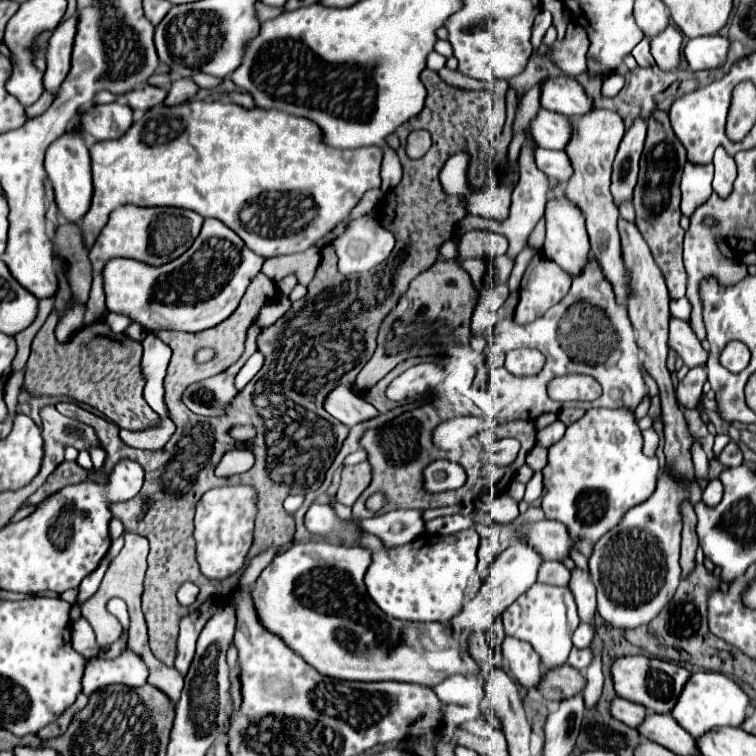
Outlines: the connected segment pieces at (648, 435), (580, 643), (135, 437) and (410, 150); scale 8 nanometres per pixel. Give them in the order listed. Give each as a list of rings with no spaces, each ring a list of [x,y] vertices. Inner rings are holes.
[[[655,429],[643,431],[643,453],[645,453],[647,457],[653,457],[653,455],[655,455],[657,445],[659,445],[659,437],[657,437]]]
[[[581,623],[581,625],[575,629],[571,641],[573,641],[573,645],[575,645],[577,649],[587,649],[587,647],[591,645],[593,633],[595,633],[595,631],[593,631],[593,627],[591,627],[589,623]]]
[[[121,433],[121,439],[129,445],[129,447],[137,447],[137,449],[147,449],[147,451],[157,451],[163,449],[167,439],[173,433]]]
[[[413,131],[409,137],[407,137],[407,145],[405,145],[405,153],[411,157],[411,159],[417,159],[417,157],[423,157],[431,147],[431,137],[427,131]]]

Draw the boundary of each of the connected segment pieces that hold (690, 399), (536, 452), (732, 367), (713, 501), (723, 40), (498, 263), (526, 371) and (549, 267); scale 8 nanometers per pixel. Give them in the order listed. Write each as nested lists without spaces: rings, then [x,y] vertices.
[[[705,367],[691,369],[687,373],[687,377],[683,381],[679,381],[679,385],[677,385],[677,401],[687,409],[695,409],[699,403],[701,389],[703,389],[705,381],[707,381]]]
[[[535,445],[535,447],[527,453],[527,465],[529,465],[533,471],[541,471],[541,469],[547,465],[547,449]]]
[[[731,341],[727,343],[727,347],[721,351],[719,355],[719,363],[731,371],[731,373],[737,373],[737,371],[743,371],[749,363],[749,351],[747,351],[747,345],[739,343],[739,341]]]
[[[711,479],[707,483],[707,487],[703,489],[703,501],[709,507],[713,507],[713,505],[717,505],[721,501],[721,497],[723,497],[723,485],[721,485],[721,481],[719,479]]]
[[[707,35],[689,39],[687,45],[683,47],[683,55],[691,71],[703,71],[703,69],[715,69],[721,63],[725,63],[727,49],[729,49],[727,37]]]
[[[507,255],[497,257],[495,259],[495,277],[497,277],[497,283],[507,283],[511,269],[513,269],[513,261],[509,261]]]
[[[515,349],[507,353],[505,367],[513,375],[537,375],[543,369],[543,355],[535,349]]]
[[[537,253],[527,265],[521,281],[515,321],[519,325],[535,321],[549,307],[557,305],[567,295],[569,287],[571,277],[551,259],[545,259],[543,253]]]

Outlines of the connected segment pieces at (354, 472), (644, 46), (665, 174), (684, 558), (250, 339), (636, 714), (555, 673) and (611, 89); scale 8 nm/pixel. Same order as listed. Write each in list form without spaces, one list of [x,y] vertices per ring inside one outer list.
[[[369,463],[345,465],[341,471],[341,487],[335,497],[341,505],[351,507],[369,483],[371,483],[371,465]]]
[[[647,37],[635,45],[635,49],[633,49],[631,55],[635,57],[635,61],[637,61],[639,67],[653,67],[655,65],[655,59],[653,59],[653,55],[649,51],[649,39]]]
[[[651,115],[649,117],[649,131],[645,149],[641,155],[641,167],[639,167],[639,179],[633,191],[633,207],[635,207],[635,225],[641,231],[643,239],[647,241],[655,263],[659,265],[663,277],[667,279],[669,295],[671,299],[685,297],[687,289],[687,273],[681,259],[681,243],[683,243],[683,229],[679,225],[681,221],[681,191],[679,181],[683,173],[683,165],[687,161],[685,147],[679,143],[677,137],[665,139],[663,125]]]
[[[683,501],[681,507],[681,515],[683,515],[683,539],[681,539],[681,569],[683,569],[683,577],[687,577],[695,565],[695,551],[697,551],[697,533],[695,533],[695,511],[693,505]]]
[[[253,323],[249,329],[247,329],[247,336],[245,339],[245,351],[243,351],[243,357],[249,359],[249,357],[258,351],[257,349],[257,337],[260,333],[261,327],[257,323]]]
[[[615,697],[611,701],[609,711],[611,711],[611,717],[617,717],[621,723],[627,723],[629,727],[637,727],[645,719],[645,709],[641,705],[635,705],[621,697]]]
[[[565,663],[563,667],[543,671],[537,691],[547,701],[561,701],[561,699],[573,697],[583,687],[585,687],[585,677],[577,669],[573,669],[571,665]]]
[[[612,73],[603,80],[602,93],[607,97],[614,97],[624,86],[623,76]]]

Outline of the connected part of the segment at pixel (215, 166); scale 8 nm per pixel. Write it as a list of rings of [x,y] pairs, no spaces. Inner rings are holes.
[[[187,101],[183,105],[175,105],[175,107],[163,107],[163,105],[155,105],[151,107],[139,121],[135,121],[131,125],[131,129],[115,141],[97,141],[95,145],[91,145],[89,149],[91,155],[91,169],[93,169],[93,201],[91,201],[91,209],[87,211],[87,215],[81,221],[83,227],[83,237],[87,247],[91,247],[97,239],[97,235],[101,233],[101,227],[107,223],[109,213],[119,207],[119,205],[139,205],[139,207],[155,207],[155,205],[163,205],[163,207],[181,207],[181,209],[191,209],[203,217],[215,217],[219,221],[223,221],[229,229],[233,229],[249,249],[253,249],[255,253],[263,255],[263,257],[277,257],[277,255],[287,255],[287,253],[299,253],[305,251],[307,247],[311,247],[319,237],[323,237],[325,233],[329,233],[337,223],[341,223],[349,211],[357,205],[357,201],[363,197],[365,191],[381,187],[381,159],[383,159],[383,151],[379,151],[379,147],[363,147],[363,149],[355,149],[355,151],[339,151],[335,147],[327,147],[323,143],[323,131],[319,131],[319,127],[315,123],[311,123],[309,119],[303,117],[295,117],[295,115],[287,115],[283,111],[275,111],[275,109],[245,109],[239,107],[235,103],[221,103],[221,101]]]

